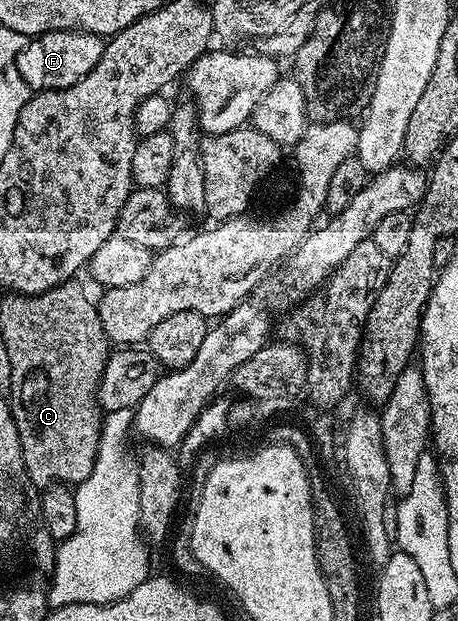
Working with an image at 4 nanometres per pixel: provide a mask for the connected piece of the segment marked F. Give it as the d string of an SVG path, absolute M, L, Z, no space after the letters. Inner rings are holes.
M56 29L32 38L23 51L17 56L19 75L29 84L30 90L62 89L71 87L71 83L79 83L99 59L103 59L103 51L107 44L106 38L97 33L82 33L72 29Z

